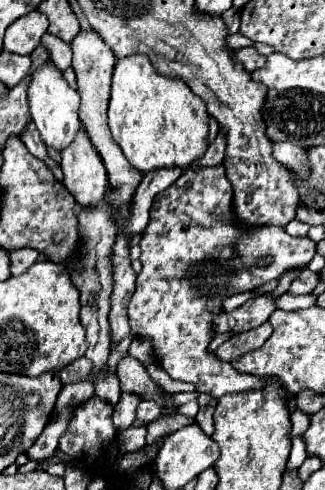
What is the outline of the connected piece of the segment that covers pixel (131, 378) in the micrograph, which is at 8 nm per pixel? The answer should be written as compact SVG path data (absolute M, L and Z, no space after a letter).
M130 355L122 357L116 367L116 375L120 379L122 393L134 393L134 395L140 395L142 399L156 401L160 407L164 407L162 415L174 415L176 405L172 403L170 395L166 391L162 391L160 385L156 385L150 379L146 367L138 359L134 359Z

